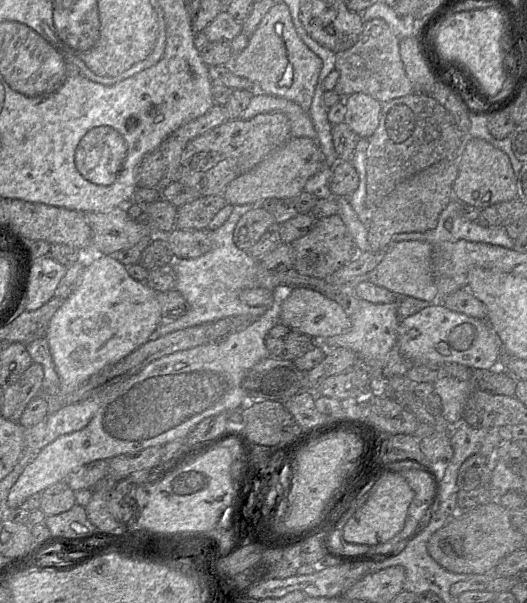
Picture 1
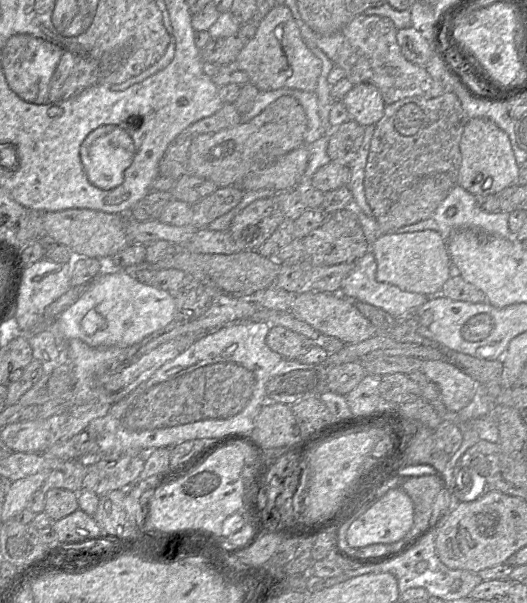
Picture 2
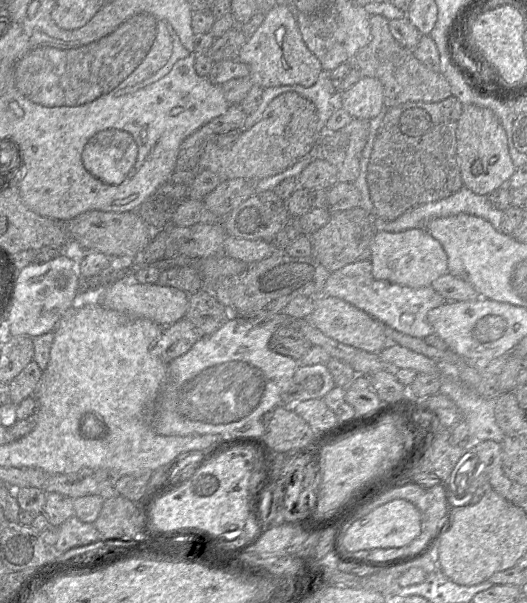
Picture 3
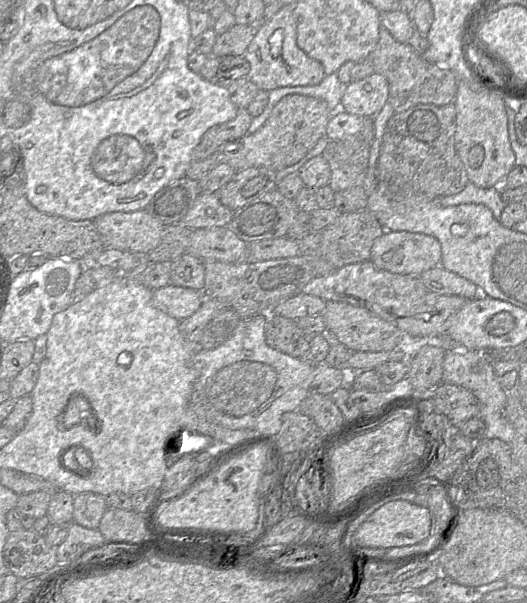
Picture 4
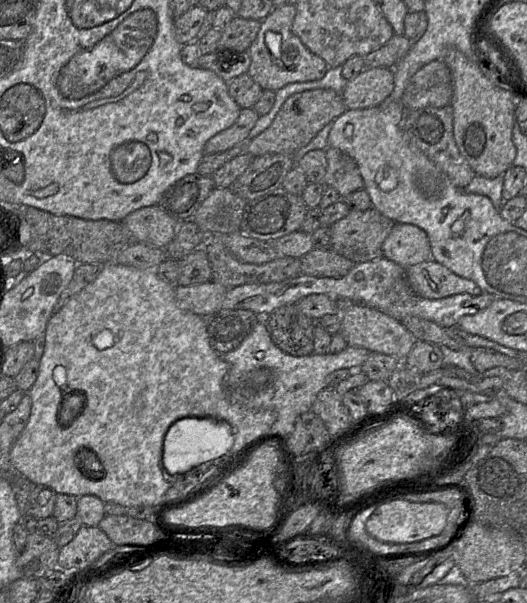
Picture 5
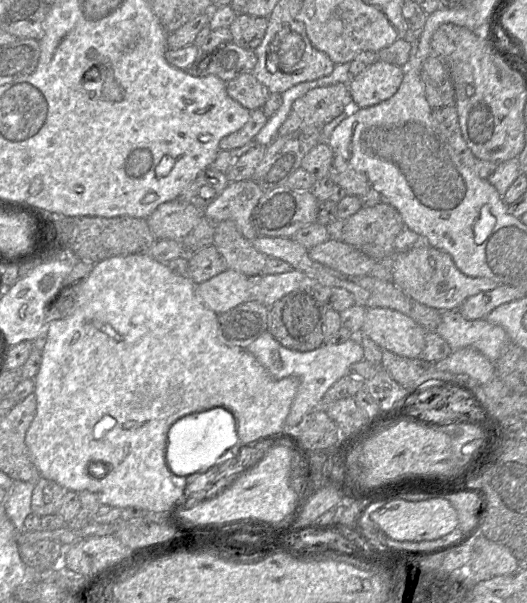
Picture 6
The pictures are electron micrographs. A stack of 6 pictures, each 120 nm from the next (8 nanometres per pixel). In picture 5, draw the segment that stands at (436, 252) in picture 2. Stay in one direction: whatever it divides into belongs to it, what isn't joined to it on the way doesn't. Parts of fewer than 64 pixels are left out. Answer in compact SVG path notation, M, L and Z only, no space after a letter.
M395 224L382 245L382 253L403 268L431 259L426 232L411 224Z

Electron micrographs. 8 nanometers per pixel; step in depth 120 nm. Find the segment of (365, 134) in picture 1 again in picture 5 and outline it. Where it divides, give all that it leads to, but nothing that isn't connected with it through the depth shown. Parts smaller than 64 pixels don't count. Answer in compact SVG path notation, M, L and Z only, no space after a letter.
M365 68L346 82L342 98L347 109L372 108L382 104L390 96L393 88L392 68Z

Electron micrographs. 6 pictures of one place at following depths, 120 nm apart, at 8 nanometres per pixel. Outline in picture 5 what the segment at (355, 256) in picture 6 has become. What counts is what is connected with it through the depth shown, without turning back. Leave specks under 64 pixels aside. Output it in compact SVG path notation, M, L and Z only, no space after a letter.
M331 248L312 249L300 258L302 273L311 276L341 278L355 263Z

